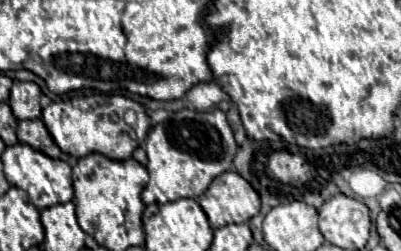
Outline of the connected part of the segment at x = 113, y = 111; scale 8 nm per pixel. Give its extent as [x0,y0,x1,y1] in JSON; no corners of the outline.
[42,94,150,160]

